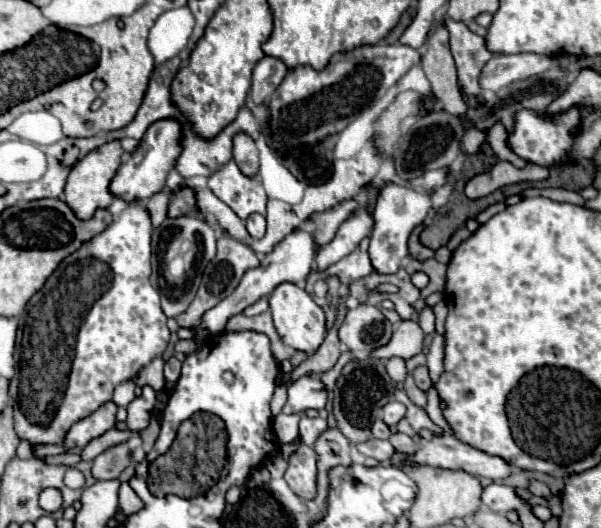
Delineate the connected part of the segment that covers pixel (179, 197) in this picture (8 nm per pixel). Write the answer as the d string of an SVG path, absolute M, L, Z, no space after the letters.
M183 188L173 194L169 204L169 216L183 216L189 210L195 210L195 196L189 188Z

